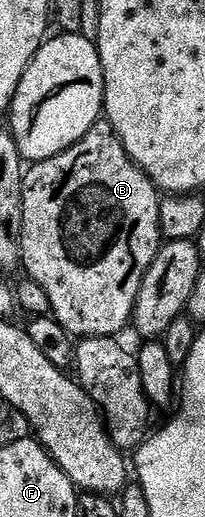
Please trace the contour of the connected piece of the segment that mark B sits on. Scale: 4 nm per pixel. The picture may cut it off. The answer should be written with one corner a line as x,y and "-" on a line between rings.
97,121
86,133
86,137
79,139
70,149
61,155
50,157
41,163
33,163
24,172
24,200
22,201
22,257
20,258
27,278
38,281
42,289
46,289
46,297
50,297
52,306
51,318
62,325
62,329
73,337
86,339
106,339
119,336
120,330
132,322
132,314
138,301
138,293
142,289
142,281
154,261
154,257
162,246
162,236
159,227
159,209
162,192
152,178
130,158
122,141
114,133
114,129
106,121

